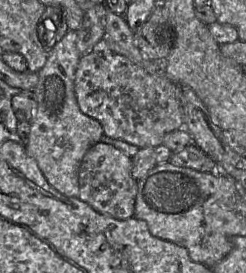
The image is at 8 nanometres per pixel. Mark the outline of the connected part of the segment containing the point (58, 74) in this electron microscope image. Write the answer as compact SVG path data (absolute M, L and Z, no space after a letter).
M68 30L67 34L57 42L48 52L45 65L38 72L38 83L33 89L36 97L36 108L30 121L30 133L25 150L28 156L34 158L48 183L61 194L67 197L79 197L79 168L86 152L96 143L101 141L104 134L102 125L81 112L77 103L74 80L76 69L80 60L77 49L77 34Z

